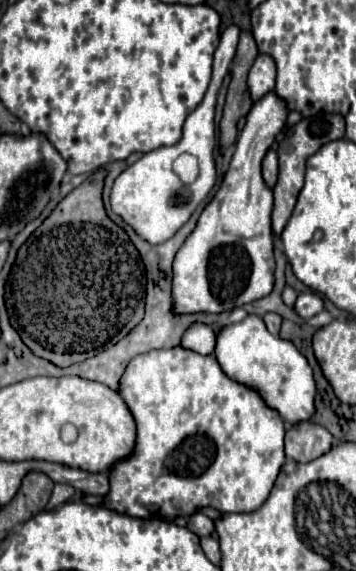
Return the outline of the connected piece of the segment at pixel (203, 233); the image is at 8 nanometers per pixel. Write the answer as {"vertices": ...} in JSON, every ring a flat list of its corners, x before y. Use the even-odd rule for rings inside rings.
{"vertices":[[273,91,255,101,247,113,247,123,237,139,223,183,175,255,171,285,173,313,223,313,263,299,273,291,273,191,263,181,261,161,275,141,275,135,283,129,287,115,287,103]]}

